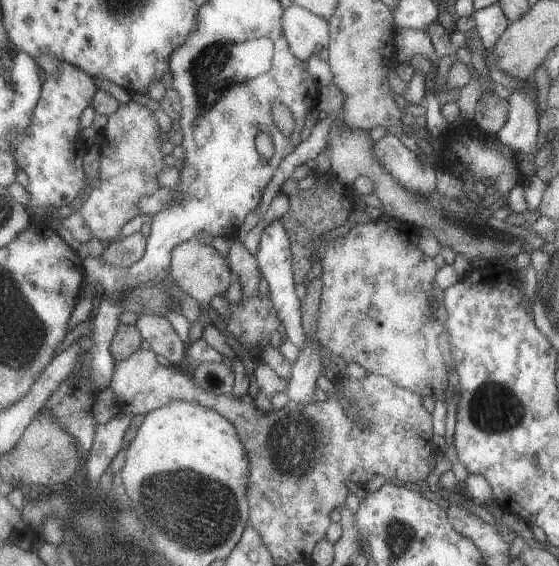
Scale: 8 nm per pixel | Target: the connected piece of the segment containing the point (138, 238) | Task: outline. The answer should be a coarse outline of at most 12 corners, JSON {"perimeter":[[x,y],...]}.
{"perimeter":[[138,231],[118,238],[104,262],[131,267],[145,257],[147,237]]}

